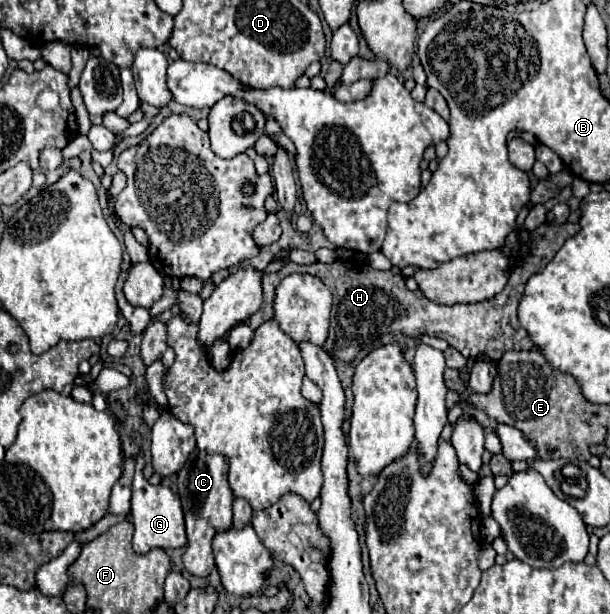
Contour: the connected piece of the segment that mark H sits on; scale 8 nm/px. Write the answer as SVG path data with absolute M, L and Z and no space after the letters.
M543 222L539 228L533 230L533 256L511 274L509 284L501 294L491 300L477 302L477 304L455 304L443 306L427 300L419 290L411 292L405 288L405 280L391 270L375 270L367 262L357 260L335 260L331 264L315 262L313 266L299 266L289 262L281 272L265 274L263 276L263 306L249 318L251 328L259 328L263 322L271 320L273 312L273 298L275 288L279 282L289 276L291 272L307 272L323 280L323 284L333 292L333 310L337 312L337 330L329 330L329 338L325 342L325 350L331 356L349 362L357 356L359 348L365 342L373 342L385 332L401 332L407 336L421 336L423 332L447 340L453 348L457 348L467 360L475 360L481 354L491 356L493 360L501 360L501 356L509 350L533 350L535 344L531 338L525 342L525 328L519 324L517 308L523 296L523 288L533 274L539 274L555 256L555 252L565 244L567 238L579 232L579 224L547 224Z

